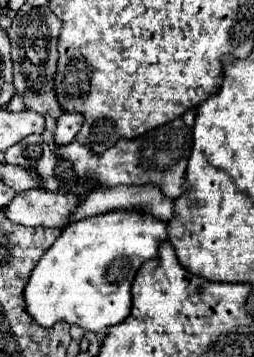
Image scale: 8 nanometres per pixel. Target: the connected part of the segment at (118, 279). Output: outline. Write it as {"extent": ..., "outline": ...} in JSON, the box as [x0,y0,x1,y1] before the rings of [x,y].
{"extent":[24,210,168,332],"outline":[[[140,210],[104,212],[66,226],[60,238],[48,248],[48,252],[40,258],[38,266],[32,270],[32,276],[24,290],[30,316],[44,328],[54,326],[58,320],[66,320],[68,324],[78,324],[80,328],[94,332],[118,324],[122,318],[130,314],[132,306],[130,288],[136,272],[144,262],[154,260],[158,256],[158,248],[166,240],[168,240],[168,224]]]}

